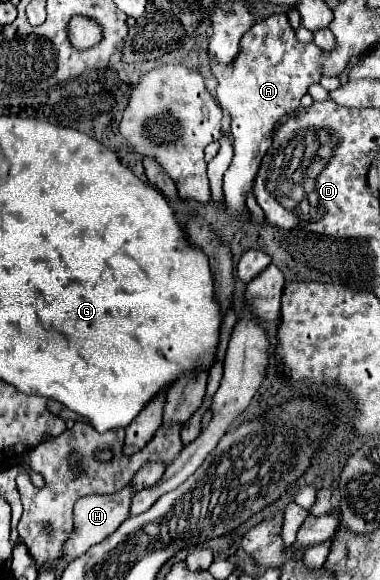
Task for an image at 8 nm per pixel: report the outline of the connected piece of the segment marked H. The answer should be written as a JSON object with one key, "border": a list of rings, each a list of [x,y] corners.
{"border":[[[125,487],[123,491],[117,491],[113,495],[87,495],[87,497],[81,497],[75,503],[75,509],[73,509],[73,531],[67,539],[67,543],[63,545],[61,559],[65,559],[69,563],[71,559],[77,559],[79,555],[83,555],[91,545],[101,543],[103,539],[107,539],[129,517],[131,495],[133,495],[131,487]]]}

